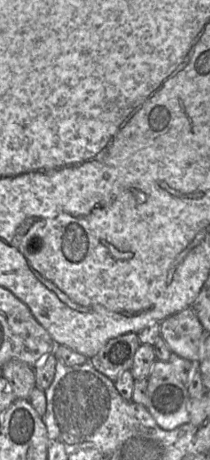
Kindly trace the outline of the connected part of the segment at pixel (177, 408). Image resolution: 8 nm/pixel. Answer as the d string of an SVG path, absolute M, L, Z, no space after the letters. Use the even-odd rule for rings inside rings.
M156 360L147 380L147 410L156 423L164 430L173 430L188 422L190 396L172 365Z

